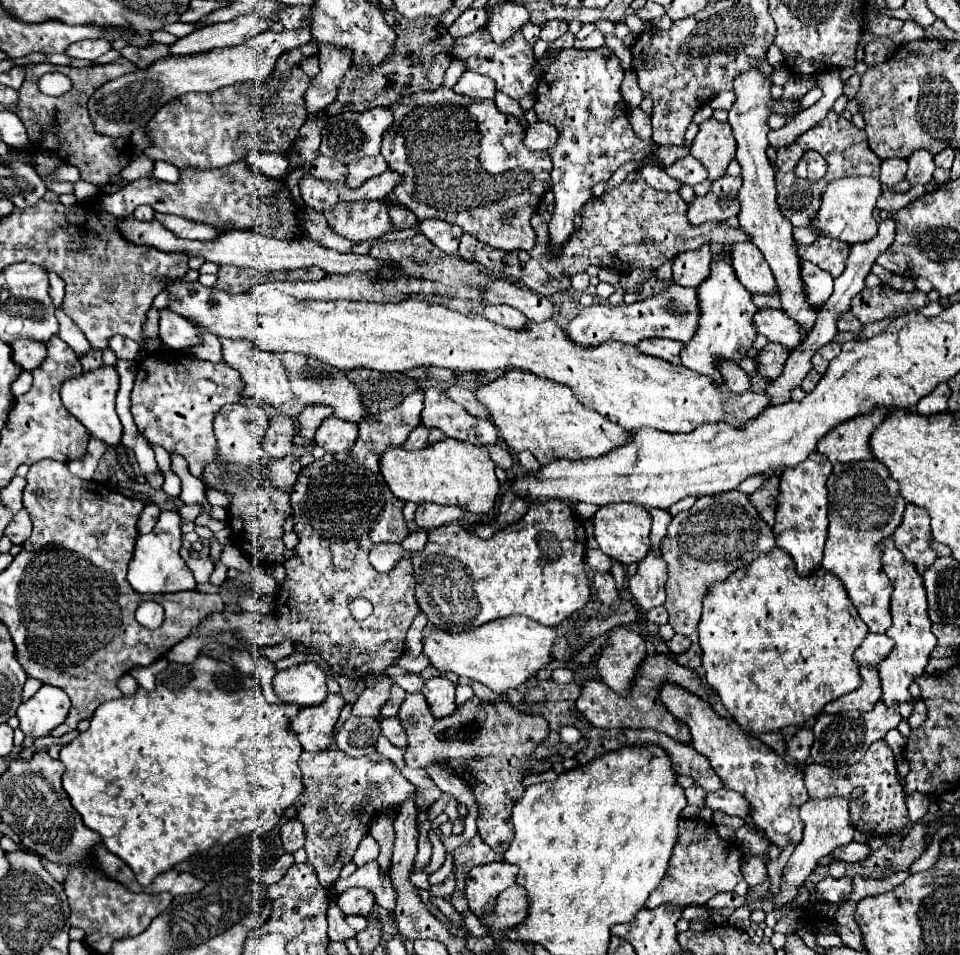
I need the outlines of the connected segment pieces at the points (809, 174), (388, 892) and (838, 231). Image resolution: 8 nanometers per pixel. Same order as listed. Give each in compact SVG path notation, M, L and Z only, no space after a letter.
M810 150L800 158L800 162L796 166L796 174L798 174L798 178L820 180L826 174L826 162L818 152Z
M370 862L370 864L356 868L356 872L350 874L348 878L338 878L334 884L334 892L342 894L344 890L352 886L364 886L376 896L378 906L390 912L394 910L394 888L392 888L390 874L382 872L378 862Z
M840 178L826 186L822 196L822 206L816 218L816 226L828 238L842 240L846 244L862 244L874 238L878 232L878 224L872 216L876 208L876 200L882 194L882 186L878 178Z

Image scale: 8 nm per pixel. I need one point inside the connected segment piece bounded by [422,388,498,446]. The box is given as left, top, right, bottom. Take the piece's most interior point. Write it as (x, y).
(440, 412)

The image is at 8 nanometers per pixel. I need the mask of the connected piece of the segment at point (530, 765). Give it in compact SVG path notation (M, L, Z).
M406 694L398 714L406 734L408 746L404 762L410 768L424 768L432 764L447 764L456 776L464 778L476 798L478 806L478 834L482 842L494 852L504 854L514 838L510 812L518 798L522 798L524 776L550 770L550 764L534 758L534 748L546 740L548 722L540 714L514 708L506 696L496 700L480 700L472 696L458 710L442 720L430 714L424 694Z

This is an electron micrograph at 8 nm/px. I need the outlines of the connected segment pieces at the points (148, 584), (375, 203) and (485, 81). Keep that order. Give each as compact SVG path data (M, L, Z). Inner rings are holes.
M162 512L156 526L150 534L138 538L134 556L128 568L128 582L140 594L168 594L168 592L182 592L194 590L196 580L192 570L186 566L182 554L182 530L180 530L180 516L176 512Z
M382 200L338 202L338 206L334 206L334 210L326 212L324 216L336 234L352 242L376 240L388 232L394 232L386 202Z
M464 72L462 78L456 82L454 90L474 100L494 100L494 94L496 94L494 82L490 82L490 78L476 72Z

